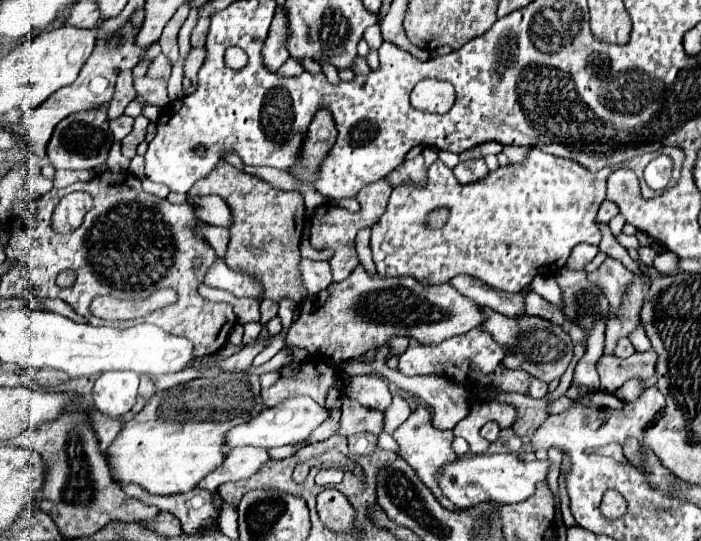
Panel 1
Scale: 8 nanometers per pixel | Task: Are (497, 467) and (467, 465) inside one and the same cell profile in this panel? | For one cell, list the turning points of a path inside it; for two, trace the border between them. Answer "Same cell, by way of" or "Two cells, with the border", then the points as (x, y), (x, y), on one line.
Same cell, by way of (483, 465)

